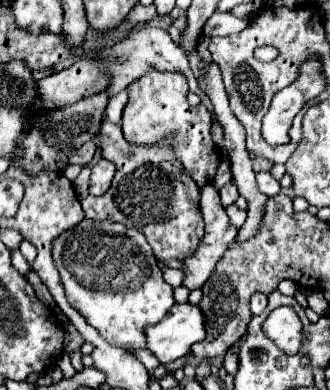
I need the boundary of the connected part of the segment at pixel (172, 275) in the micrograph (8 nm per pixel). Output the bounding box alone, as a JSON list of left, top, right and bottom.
[164,267,184,287]

